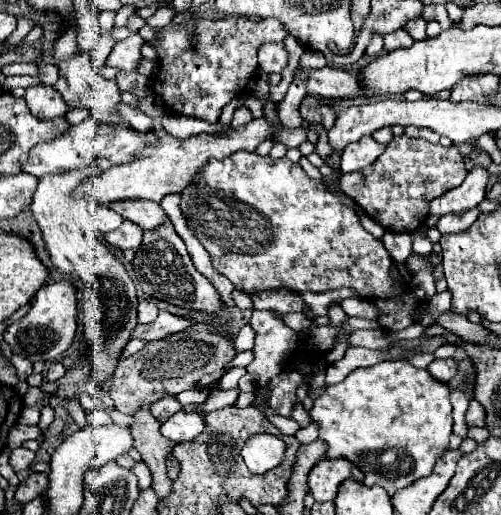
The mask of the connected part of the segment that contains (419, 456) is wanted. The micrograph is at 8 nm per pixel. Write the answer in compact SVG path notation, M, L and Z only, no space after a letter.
M378 362L374 366L368 366L368 368L356 368L340 384L328 386L326 392L318 400L314 400L314 408L310 410L310 418L314 418L320 424L320 436L318 438L328 442L328 452L326 452L328 458L340 458L340 456L344 456L344 458L352 460L358 468L362 468L368 486L378 484L378 486L386 488L386 492L390 496L394 496L394 492L410 486L414 480L418 480L422 476L430 476L432 470L434 470L436 460L448 450L448 446L450 446L450 434L452 434L452 404L450 404L450 396L448 396L448 386L444 382L434 380L426 370L414 368L410 362Z

